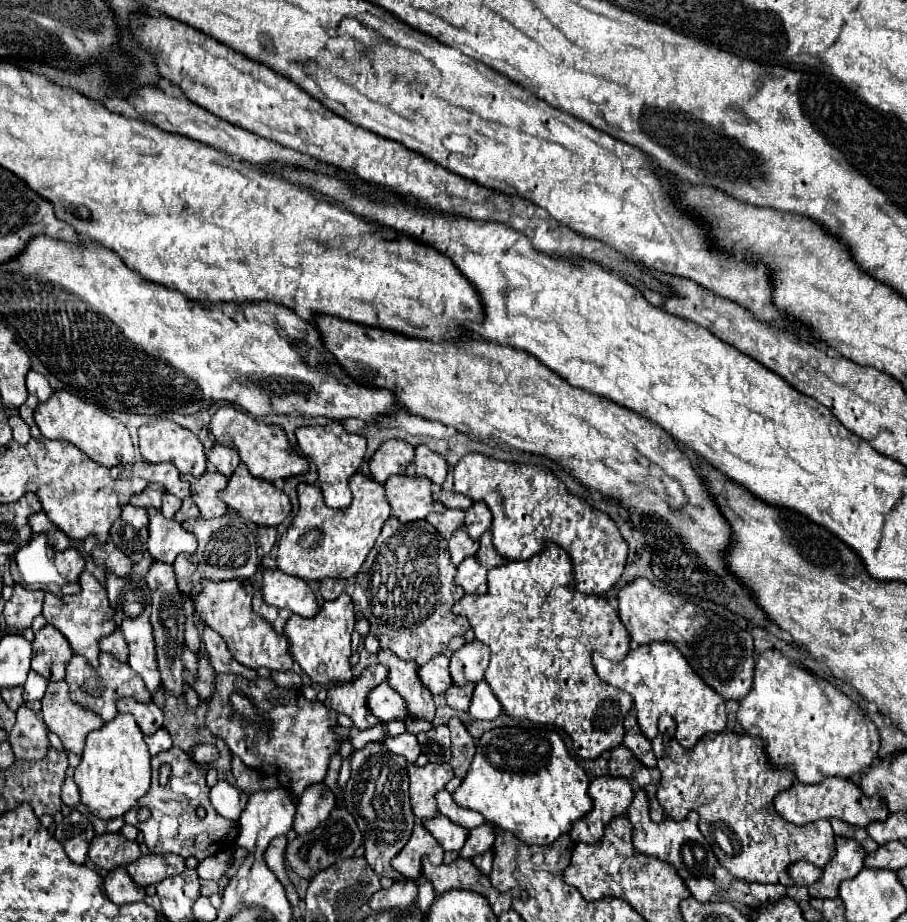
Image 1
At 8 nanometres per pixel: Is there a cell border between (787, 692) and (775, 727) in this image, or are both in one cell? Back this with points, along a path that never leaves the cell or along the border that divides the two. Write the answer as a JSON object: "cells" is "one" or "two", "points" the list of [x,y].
{"cells":"one","points":[[785,734]]}

